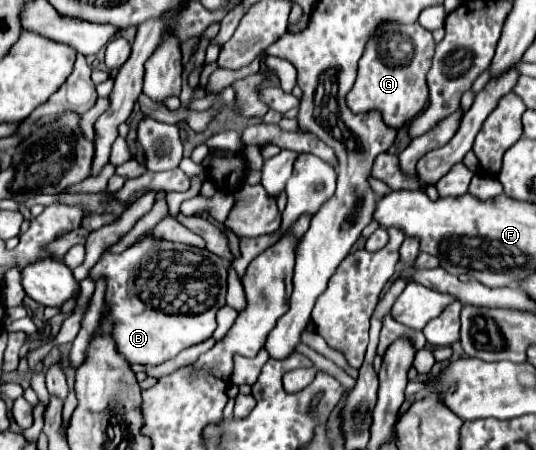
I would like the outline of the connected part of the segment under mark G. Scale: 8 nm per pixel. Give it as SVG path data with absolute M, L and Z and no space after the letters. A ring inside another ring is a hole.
M388 24L380 28L360 60L356 84L346 96L348 108L356 114L378 110L386 126L406 126L428 104L426 72L430 70L432 56L432 32L424 30L420 24Z

